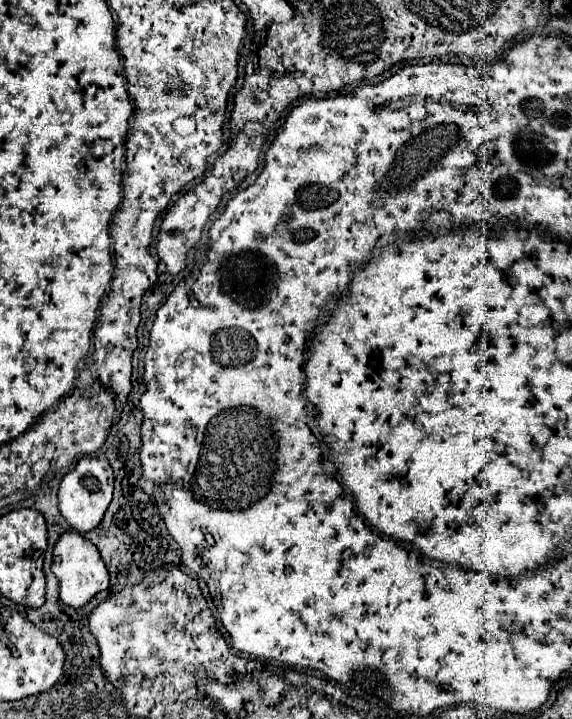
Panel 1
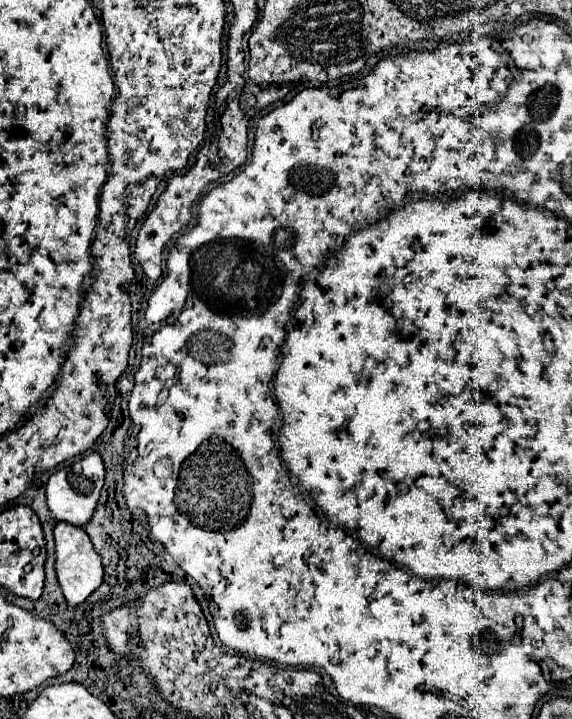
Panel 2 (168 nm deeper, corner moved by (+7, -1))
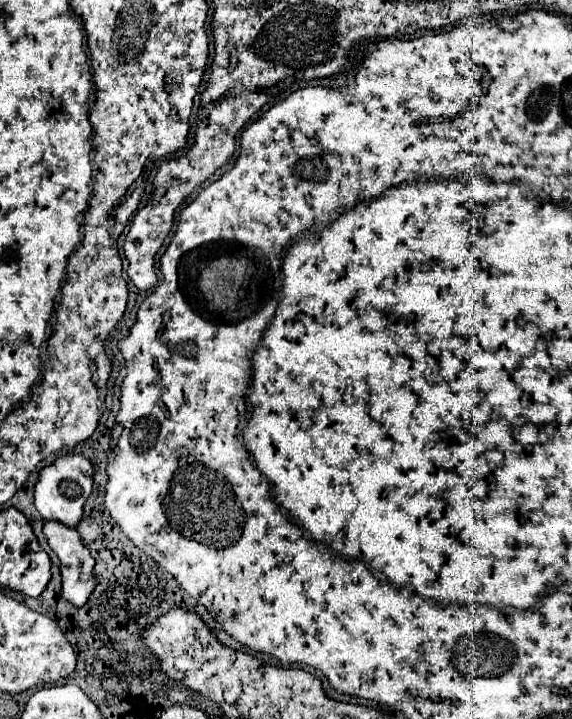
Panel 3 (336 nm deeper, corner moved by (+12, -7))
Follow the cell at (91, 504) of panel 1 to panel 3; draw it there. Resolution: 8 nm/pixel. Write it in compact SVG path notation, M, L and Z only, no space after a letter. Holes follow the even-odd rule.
M82 455L58 457L52 465L46 465L38 473L38 483L34 487L34 505L44 521L60 521L68 527L76 527L82 517L82 507L92 493L92 463Z

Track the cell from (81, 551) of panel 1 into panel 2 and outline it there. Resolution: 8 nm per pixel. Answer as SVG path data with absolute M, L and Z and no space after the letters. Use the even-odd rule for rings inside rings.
M57 523L55 531L55 573L61 585L61 591L71 607L83 603L101 583L103 583L103 565L99 553L93 549L83 527L75 527L69 523Z

